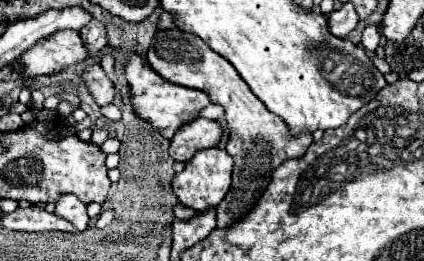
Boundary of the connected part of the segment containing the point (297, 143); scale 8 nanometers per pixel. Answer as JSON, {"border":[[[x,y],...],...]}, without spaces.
{"border":[[[166,29],[158,31],[150,43],[150,49],[146,53],[148,63],[152,69],[162,75],[164,79],[182,85],[192,87],[208,93],[212,103],[218,103],[224,107],[228,117],[228,143],[226,151],[234,159],[234,173],[232,173],[232,187],[226,193],[224,201],[216,207],[218,213],[218,227],[228,227],[234,221],[242,219],[248,209],[256,205],[260,195],[270,183],[272,171],[282,165],[286,159],[302,157],[312,143],[310,133],[302,133],[294,137],[290,129],[280,121],[278,115],[270,113],[266,105],[250,91],[246,81],[238,75],[238,71],[216,51],[206,47],[198,37],[184,33],[180,29]]]}

